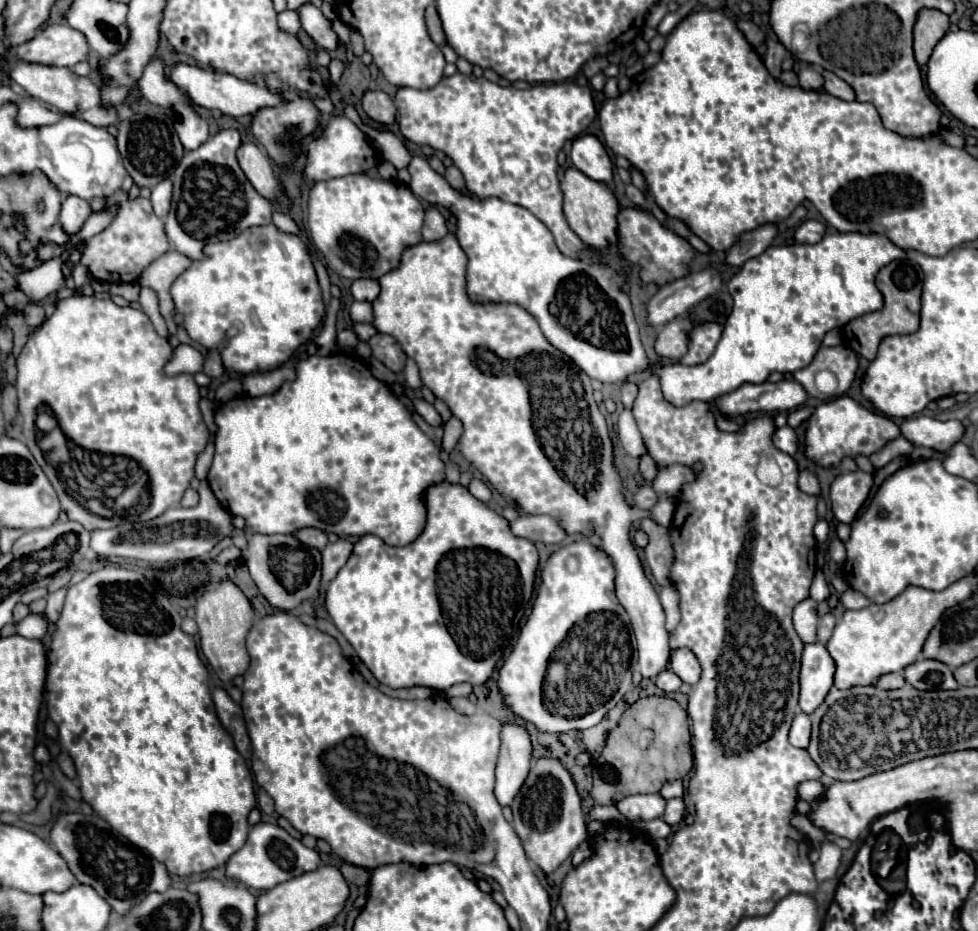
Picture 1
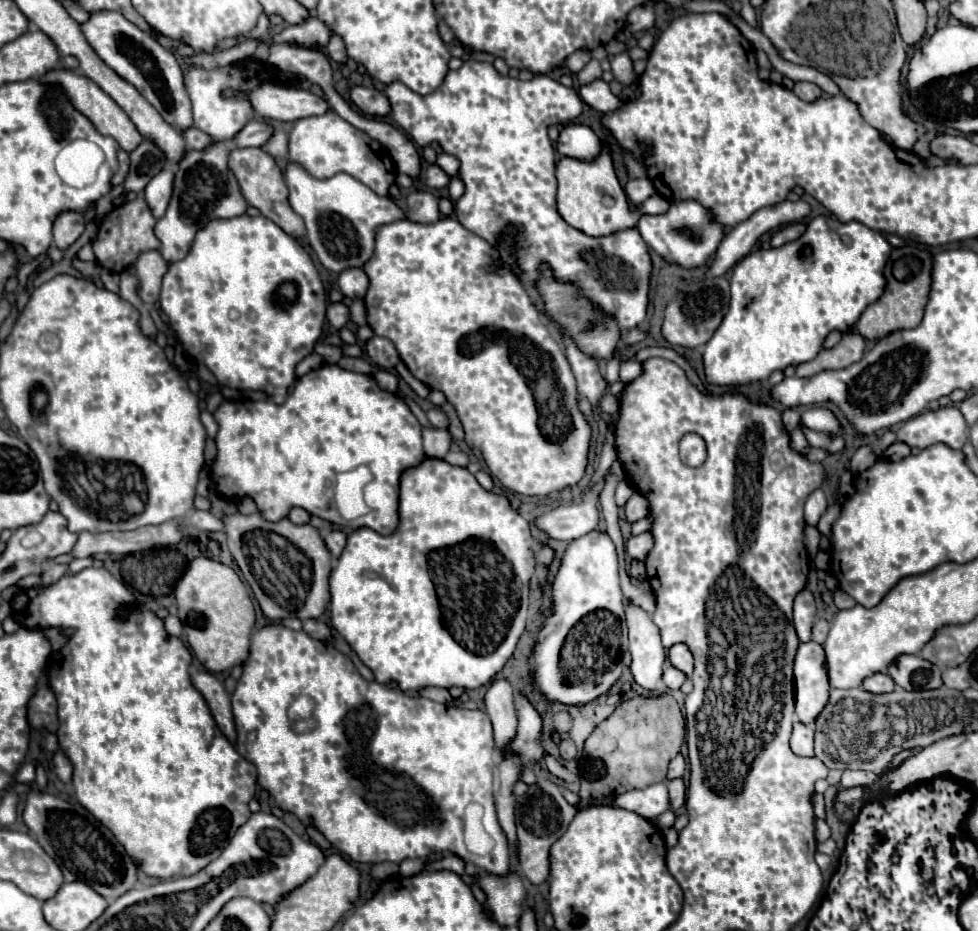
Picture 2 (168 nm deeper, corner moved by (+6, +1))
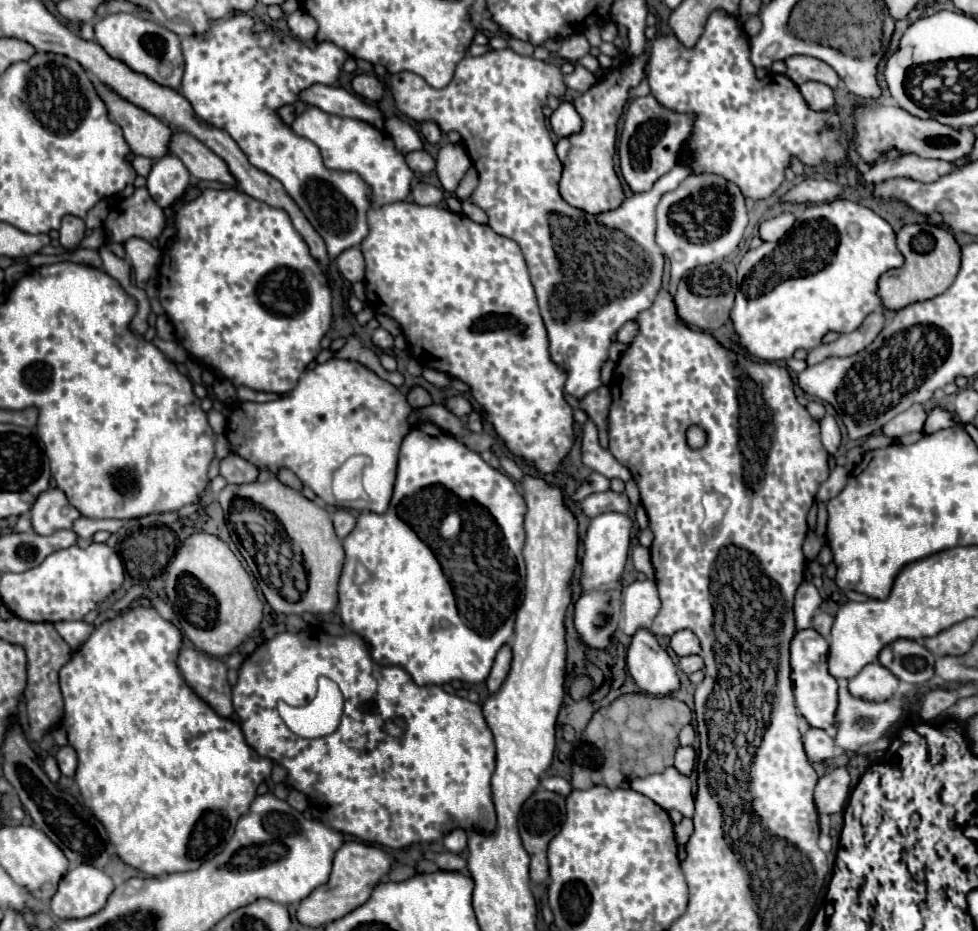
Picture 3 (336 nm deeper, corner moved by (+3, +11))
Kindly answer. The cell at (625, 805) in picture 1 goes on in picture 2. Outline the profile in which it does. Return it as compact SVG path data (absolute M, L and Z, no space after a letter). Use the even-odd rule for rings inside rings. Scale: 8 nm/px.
M653 784L643 790L631 790L615 798L613 802L617 808L635 812L647 820L657 818L665 810L669 810L669 798L667 798L667 786L665 784Z

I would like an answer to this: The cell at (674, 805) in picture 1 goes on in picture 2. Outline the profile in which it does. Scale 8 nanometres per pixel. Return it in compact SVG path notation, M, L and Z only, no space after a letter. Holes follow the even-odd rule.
M681 778L677 780L669 780L667 782L669 788L669 802L671 802L671 810L677 812L683 804L685 804L685 784Z

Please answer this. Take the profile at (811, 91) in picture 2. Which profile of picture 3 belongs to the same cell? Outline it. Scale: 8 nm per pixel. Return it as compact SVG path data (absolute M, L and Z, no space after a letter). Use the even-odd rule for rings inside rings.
M804 82L800 86L800 92L802 92L806 104L816 112L824 112L826 108L830 110L836 106L834 90L822 82Z

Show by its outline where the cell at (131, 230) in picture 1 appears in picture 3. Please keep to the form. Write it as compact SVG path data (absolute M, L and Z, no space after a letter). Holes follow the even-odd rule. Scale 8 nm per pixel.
M136 188L134 194L116 204L104 220L110 238L120 244L132 236L152 242L162 234L164 226L164 210L148 196L146 188Z

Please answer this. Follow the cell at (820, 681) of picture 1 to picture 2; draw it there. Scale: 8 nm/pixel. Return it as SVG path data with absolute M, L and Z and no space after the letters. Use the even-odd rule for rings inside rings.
M813 640L799 644L795 656L795 712L803 724L811 724L823 710L829 688L823 648Z

